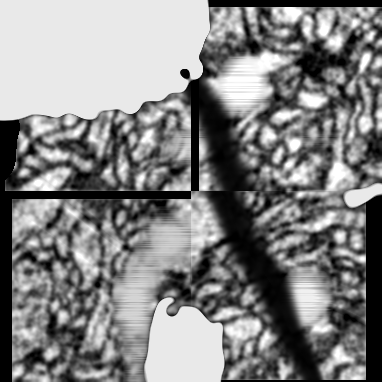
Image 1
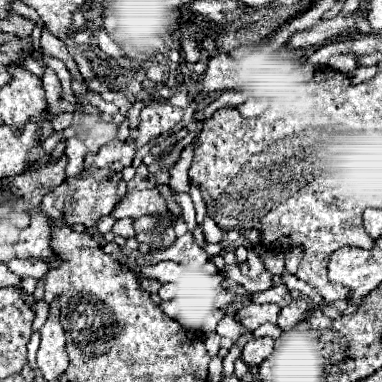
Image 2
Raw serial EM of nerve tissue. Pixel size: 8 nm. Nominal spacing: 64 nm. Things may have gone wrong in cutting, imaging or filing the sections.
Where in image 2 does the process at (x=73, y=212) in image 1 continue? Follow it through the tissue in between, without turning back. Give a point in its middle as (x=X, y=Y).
(x=35, y=243)

